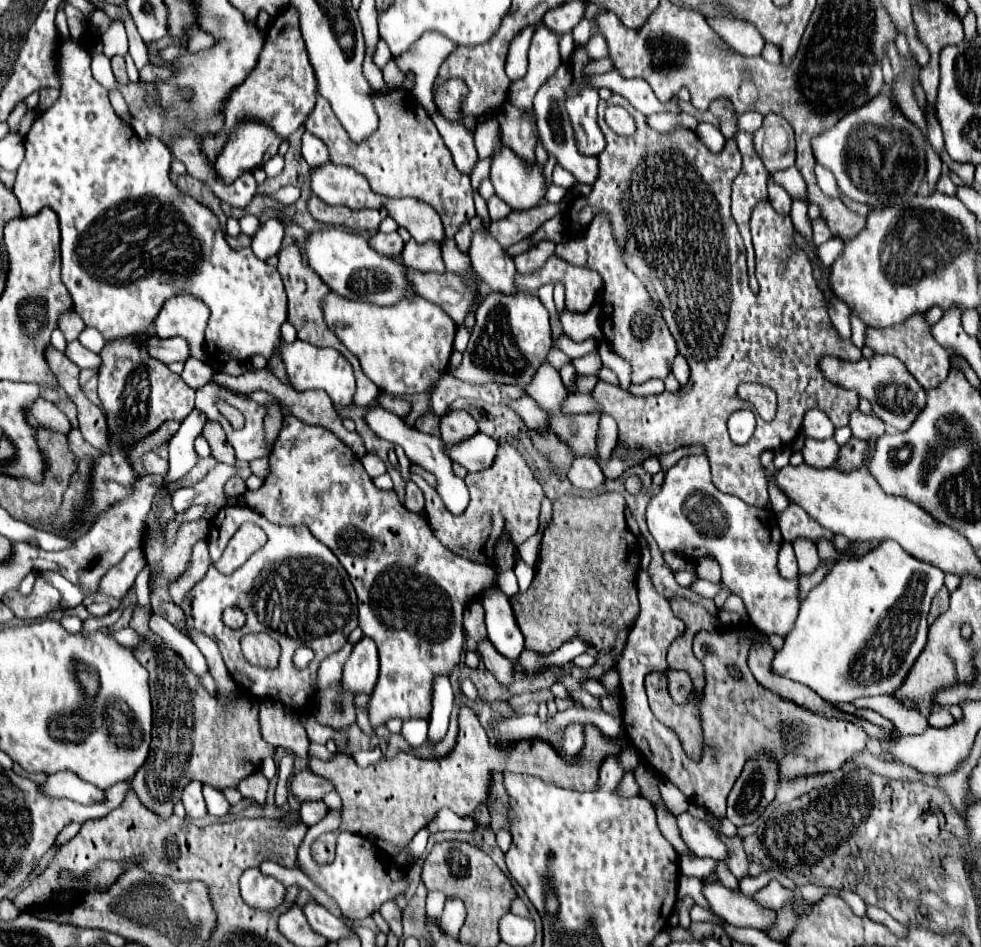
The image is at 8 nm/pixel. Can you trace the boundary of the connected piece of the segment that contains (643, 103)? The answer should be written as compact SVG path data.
M617 70L601 74L601 76L593 76L593 86L611 88L613 92L627 98L629 104L645 116L653 114L653 112L663 112L663 110L679 112L679 106L677 106L675 100L671 100L667 104L659 102L657 96L651 90L651 86L643 78L623 78Z

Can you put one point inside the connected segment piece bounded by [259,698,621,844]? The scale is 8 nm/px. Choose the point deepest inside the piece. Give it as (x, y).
(393, 799)

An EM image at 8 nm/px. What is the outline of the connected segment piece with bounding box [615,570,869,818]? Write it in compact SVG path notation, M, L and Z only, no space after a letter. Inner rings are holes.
M645 570L639 572L639 602L641 612L633 628L629 630L625 650L615 664L621 672L621 704L625 732L631 744L639 750L641 758L645 758L645 762L661 776L671 780L691 804L703 806L711 814L723 818L729 790L743 772L747 760L757 760L761 752L765 752L767 758L771 758L771 762L779 766L781 778L795 780L799 776L835 772L855 754L867 748L869 734L849 718L825 718L823 714L799 706L793 700L785 700L773 690L761 686L747 668L747 654L753 648L751 632L745 628L725 628L719 632L697 632L693 640L693 652L704 664L706 682L703 700L699 704L704 735L703 756L699 762L691 760L681 748L677 732L661 724L651 714L643 684L649 672L665 672L674 702L685 704L689 700L692 681L684 671L671 670L666 658L669 648L667 644L671 644L677 636L683 634L685 622L673 614L665 596L659 594L651 578L645 576ZM703 644L709 644L713 648L713 654L705 654ZM729 664L735 664L741 670L741 680L727 674Z

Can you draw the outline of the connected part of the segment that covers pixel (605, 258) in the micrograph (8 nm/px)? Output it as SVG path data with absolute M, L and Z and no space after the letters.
M599 214L591 222L587 234L571 238L571 242L567 240L567 242L557 244L555 254L559 258L565 258L567 262L571 262L575 266L583 266L583 256L585 256L587 266L601 272L601 276L605 280L601 328L603 328L605 338L611 342L611 348L619 356L623 356L625 360L631 362L633 384L641 384L649 378L661 378L663 380L671 370L673 358L677 356L675 340L673 340L671 332L667 330L667 324L665 324L657 304L651 300L643 282L623 264L623 258L621 258L621 252L615 244L607 216Z

